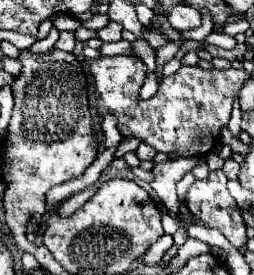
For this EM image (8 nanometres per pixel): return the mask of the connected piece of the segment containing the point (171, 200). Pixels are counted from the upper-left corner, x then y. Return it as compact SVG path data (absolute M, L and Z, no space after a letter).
M188 157L169 159L165 163L159 163L153 167L155 173L155 181L151 183L153 191L157 193L157 197L165 203L165 207L173 213L179 211L179 201L177 201L177 193L175 193L175 185L181 181L181 177L185 173L191 171L191 167L195 163L206 161L206 157Z

